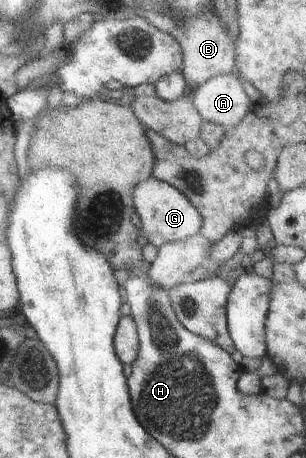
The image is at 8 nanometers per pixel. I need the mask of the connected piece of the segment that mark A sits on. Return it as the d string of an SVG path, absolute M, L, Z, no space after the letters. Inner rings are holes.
M235 73L205 81L195 89L192 101L204 122L219 125L224 131L238 125L251 106L242 81Z

